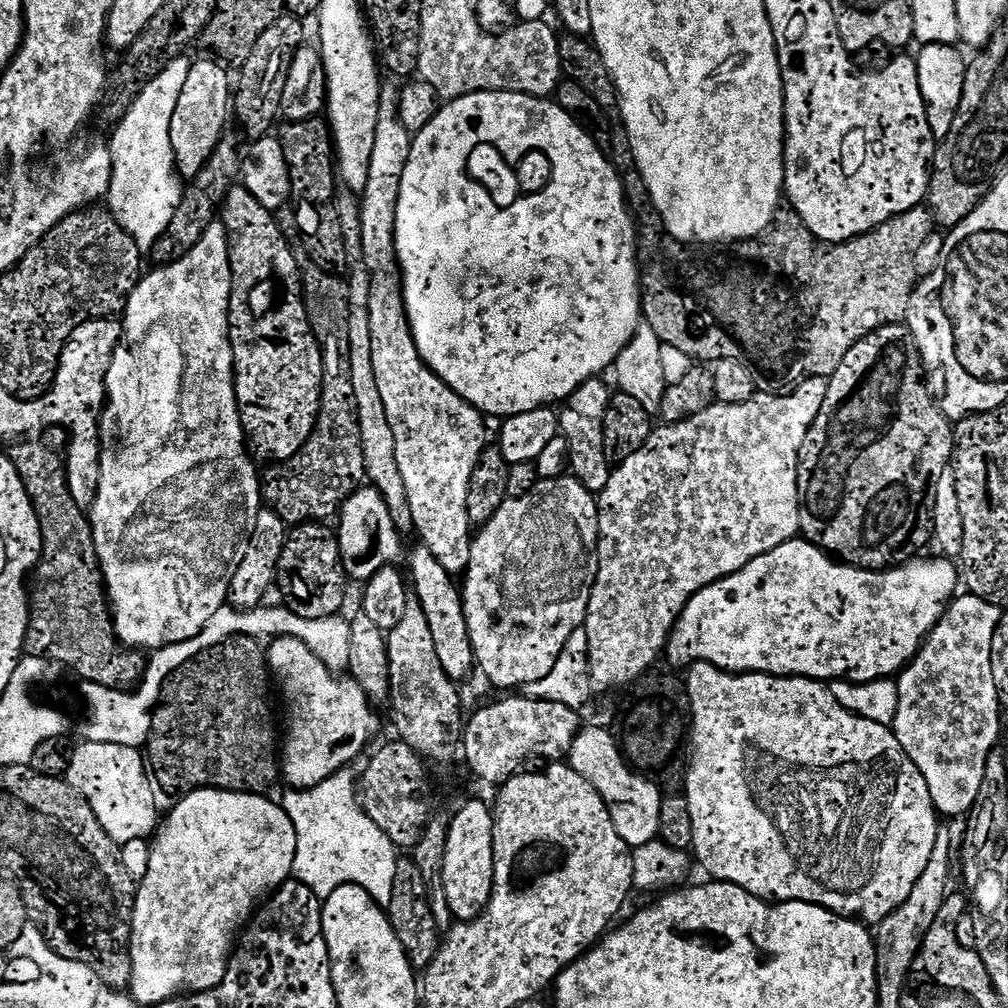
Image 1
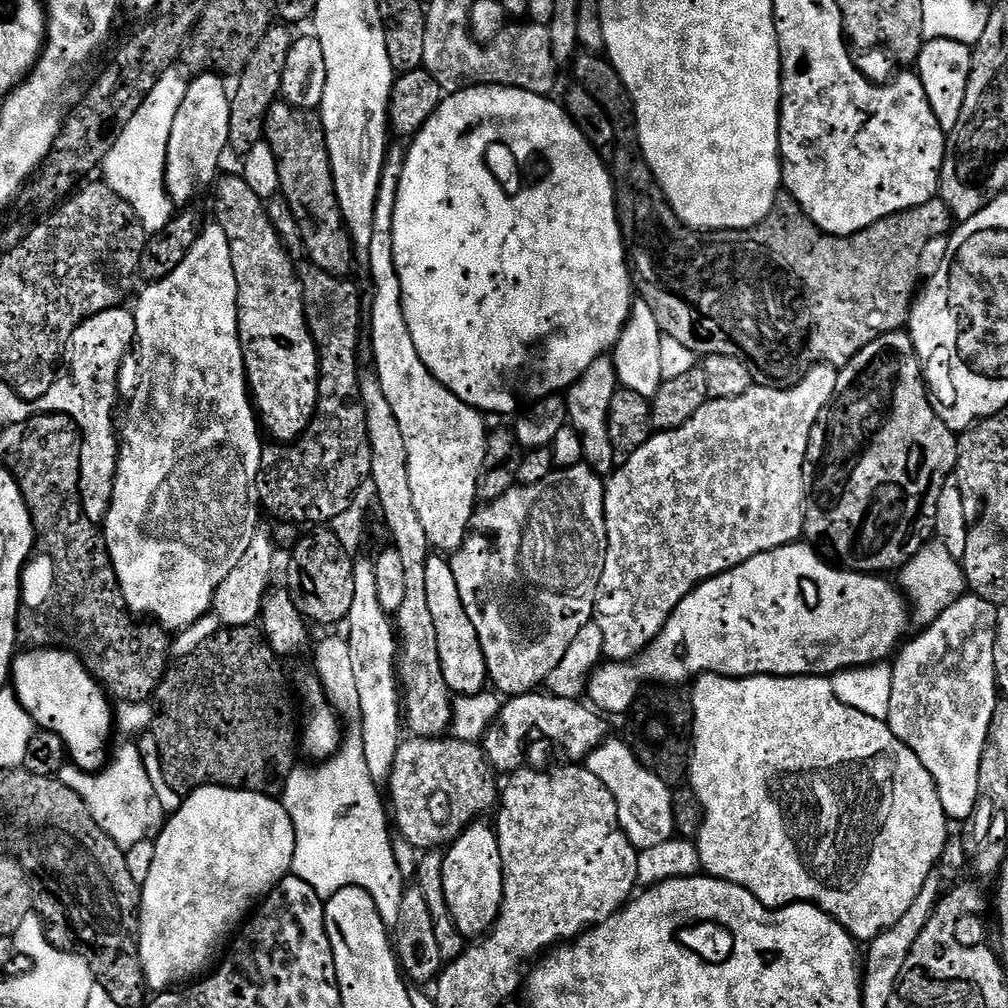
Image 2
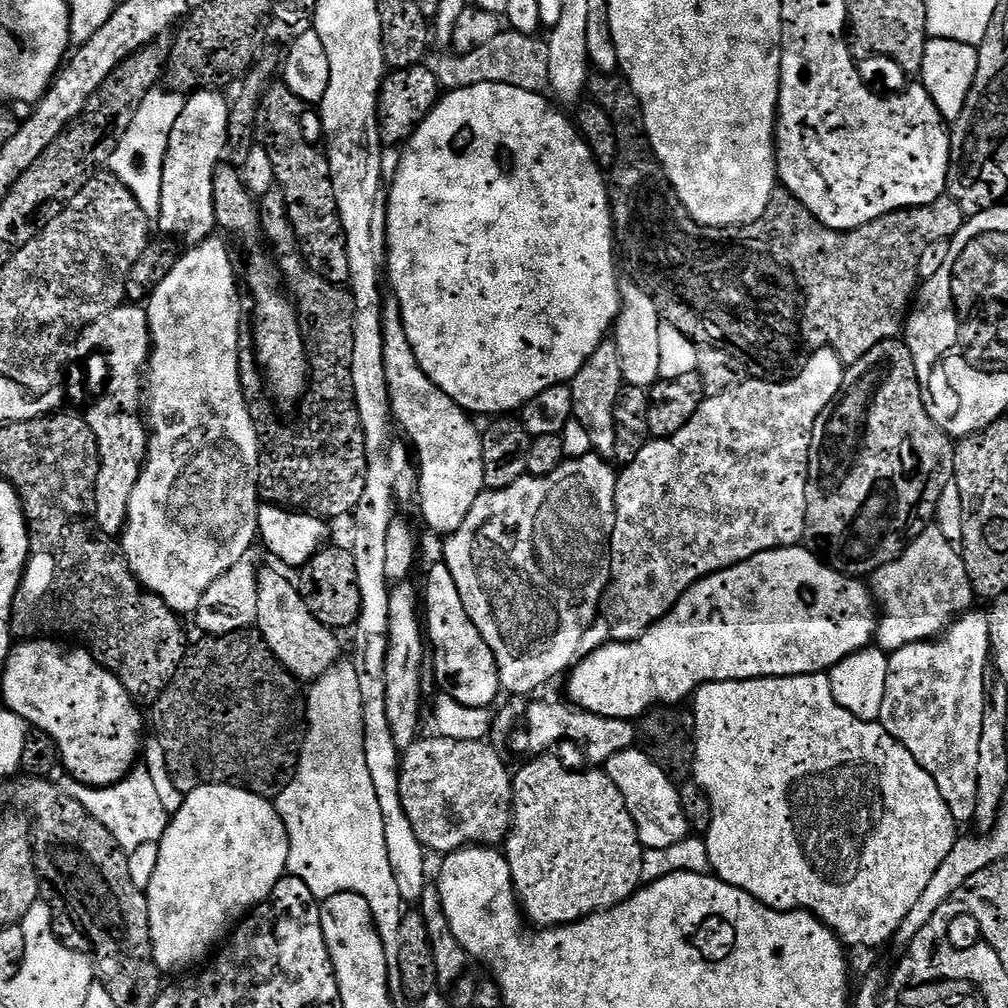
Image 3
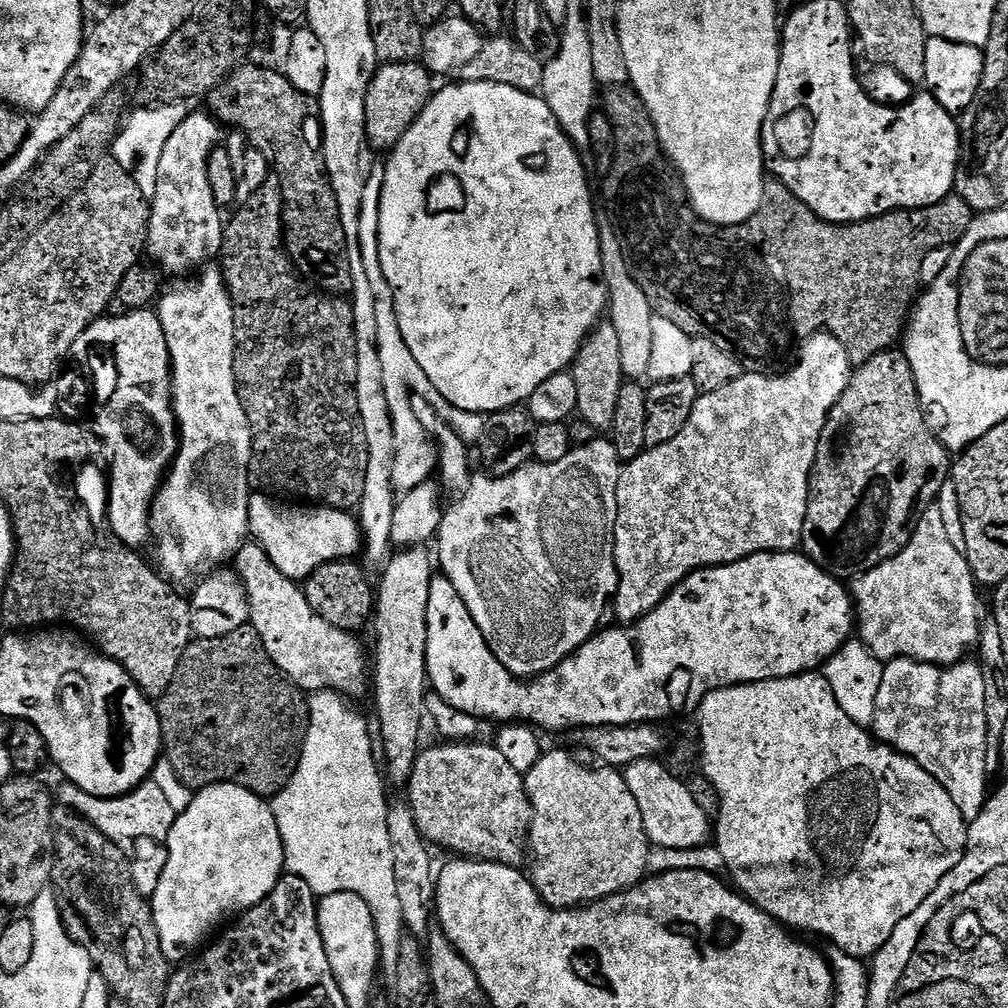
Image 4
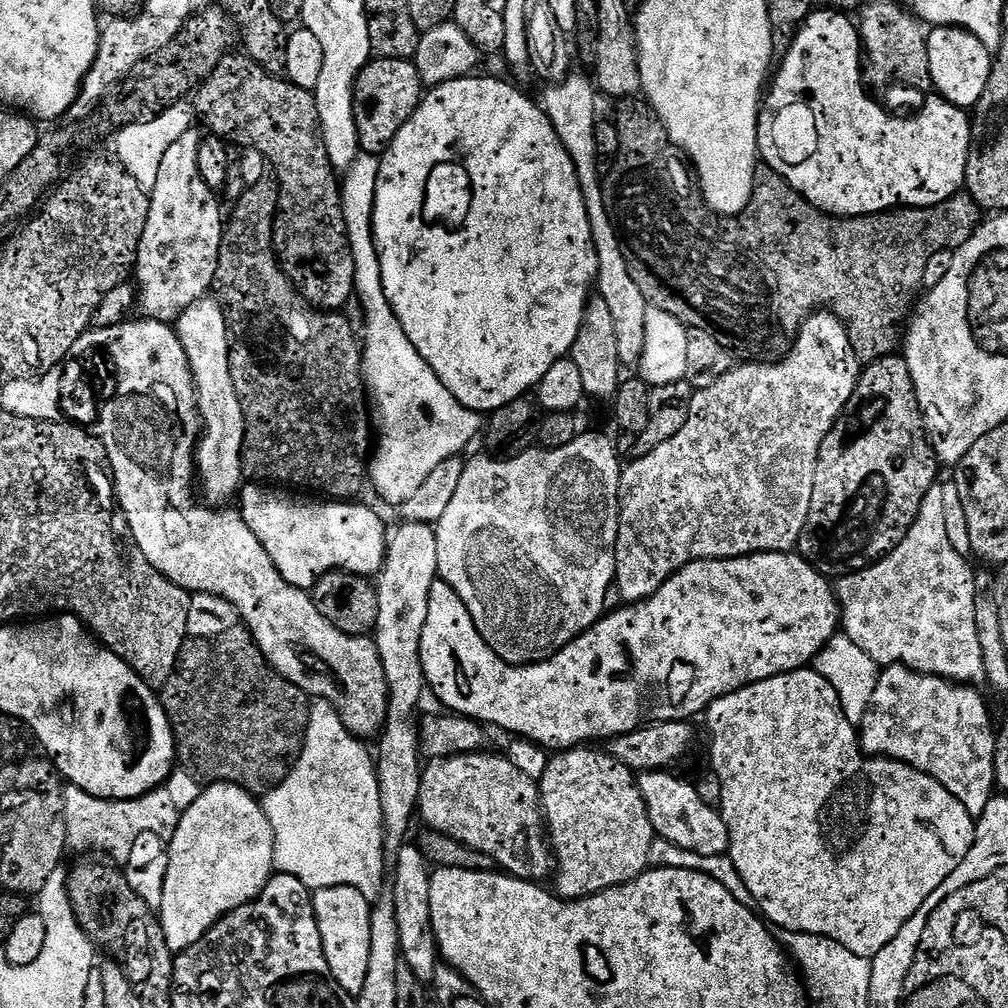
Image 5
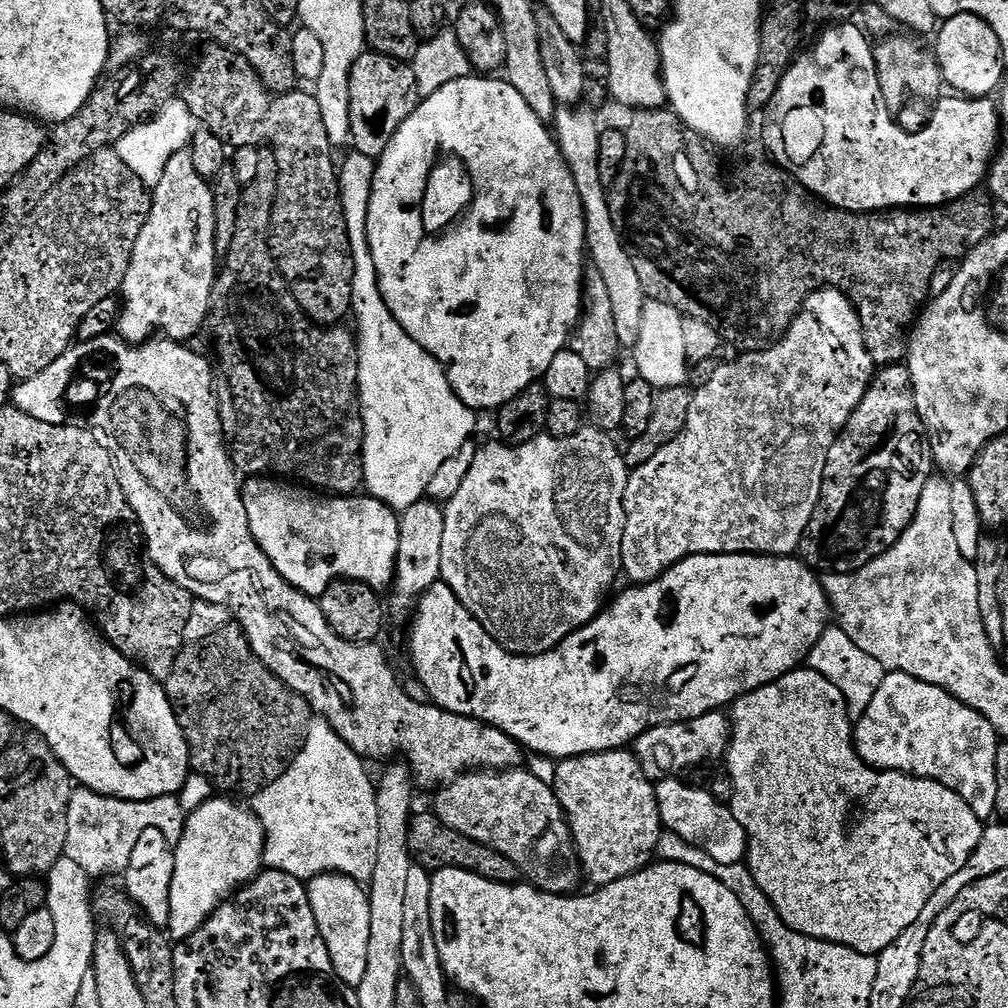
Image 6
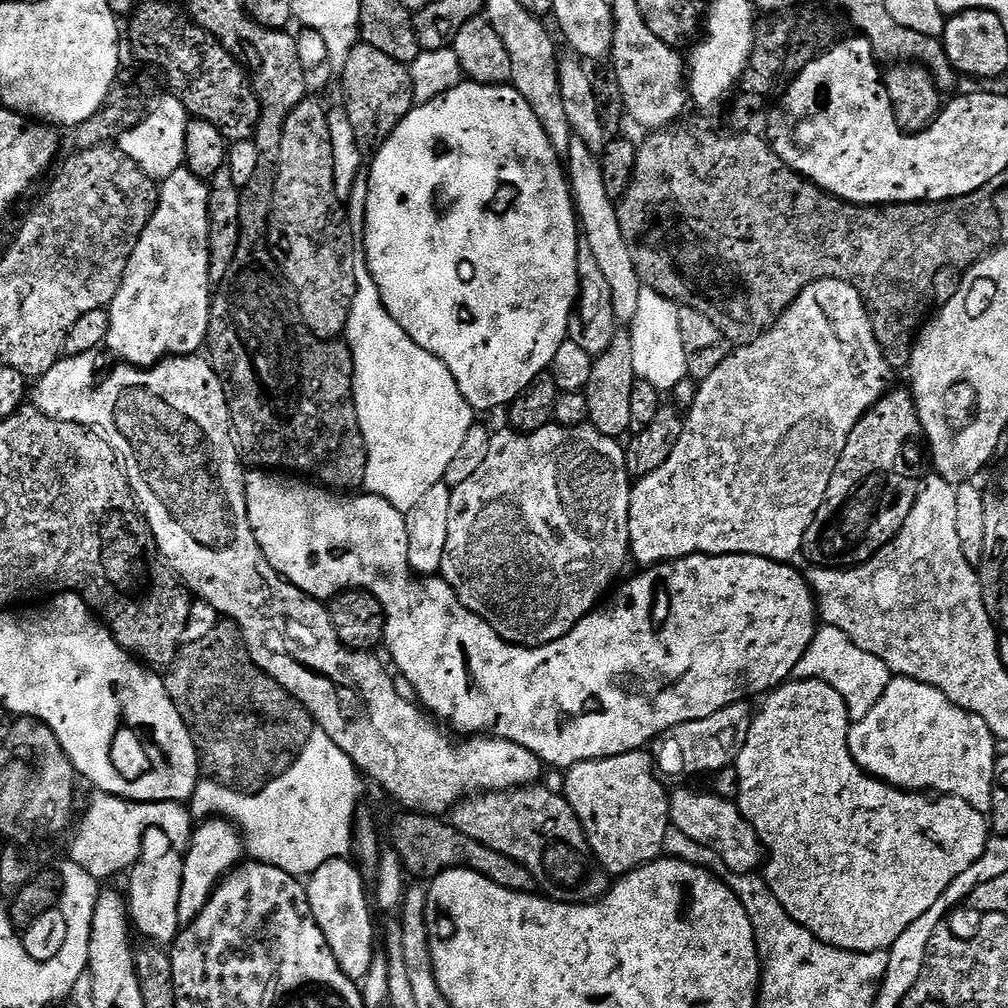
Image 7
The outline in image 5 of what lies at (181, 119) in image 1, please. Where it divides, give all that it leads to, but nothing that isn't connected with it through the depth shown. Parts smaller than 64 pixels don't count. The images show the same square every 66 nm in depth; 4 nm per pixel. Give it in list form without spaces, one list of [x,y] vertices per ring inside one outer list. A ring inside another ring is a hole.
[[[201,133],[182,134],[162,158],[158,182],[150,190],[146,230],[136,251],[134,265],[138,308],[147,319],[172,324],[190,305],[213,291],[218,270],[218,254],[224,237],[225,217],[220,217],[217,193],[198,174],[198,146]]]

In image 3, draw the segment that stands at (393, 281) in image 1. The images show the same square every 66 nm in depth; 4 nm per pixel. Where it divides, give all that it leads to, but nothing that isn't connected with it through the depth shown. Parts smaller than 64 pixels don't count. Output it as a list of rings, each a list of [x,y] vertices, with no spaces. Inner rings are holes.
[[[399,322],[384,325],[384,370],[388,383],[388,402],[391,415],[404,427],[412,448],[416,451],[416,464],[420,467],[420,481],[416,484],[416,492],[420,495],[420,516],[424,524],[432,532],[441,532],[447,538],[466,522],[466,514],[470,514],[470,506],[479,498],[484,487],[484,463],[482,462],[481,429],[472,425],[473,417],[454,403],[448,395],[418,366],[414,350],[404,333],[404,325]]]

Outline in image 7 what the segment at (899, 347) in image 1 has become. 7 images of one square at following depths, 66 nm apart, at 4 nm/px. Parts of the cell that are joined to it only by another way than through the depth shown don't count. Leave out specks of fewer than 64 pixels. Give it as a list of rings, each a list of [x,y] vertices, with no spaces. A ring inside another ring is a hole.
[[[904,387],[898,389],[897,392],[895,390],[885,392],[884,397],[861,418],[858,426],[854,426],[854,430],[850,430],[850,439],[846,442],[846,450],[842,450],[842,454],[838,458],[838,466],[830,478],[830,486],[826,486],[826,498],[822,502],[822,506],[818,506],[818,514],[814,514],[814,522],[810,522],[810,530],[806,530],[804,535],[803,559],[808,559],[809,565],[818,568],[857,568],[859,564],[864,564],[870,558],[874,558],[874,554],[878,554],[878,550],[886,547],[896,537],[898,530],[902,530],[906,518],[910,518],[910,510],[914,510],[914,502],[918,498],[922,481],[926,476],[924,464],[926,468],[926,437],[911,391]]]

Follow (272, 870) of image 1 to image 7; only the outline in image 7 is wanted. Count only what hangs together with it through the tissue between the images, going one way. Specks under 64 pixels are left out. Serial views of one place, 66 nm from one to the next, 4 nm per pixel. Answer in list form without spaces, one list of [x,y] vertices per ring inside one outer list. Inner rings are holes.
[[[208,818],[192,834],[192,844],[183,853],[182,898],[178,900],[178,918],[187,926],[206,906],[216,885],[245,859],[246,845],[239,828],[223,818]]]

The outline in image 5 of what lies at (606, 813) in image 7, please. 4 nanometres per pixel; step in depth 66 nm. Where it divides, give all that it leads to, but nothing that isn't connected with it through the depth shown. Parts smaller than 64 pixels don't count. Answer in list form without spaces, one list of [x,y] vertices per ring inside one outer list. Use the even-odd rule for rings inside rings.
[[[584,746],[557,751],[549,759],[545,773],[538,781],[546,835],[554,853],[554,892],[562,900],[582,900],[585,896],[593,896],[607,888],[636,880],[648,871],[648,855],[652,841],[658,836],[648,817],[637,773],[618,762],[607,751],[588,751],[592,750]]]

